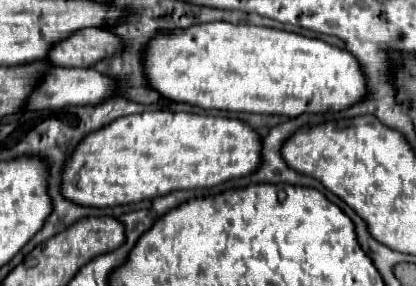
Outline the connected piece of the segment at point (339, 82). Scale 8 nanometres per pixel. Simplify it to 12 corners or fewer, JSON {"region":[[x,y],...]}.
{"region":[[208,22],[144,48],[148,84],[204,110],[344,110],[342,48]]}

